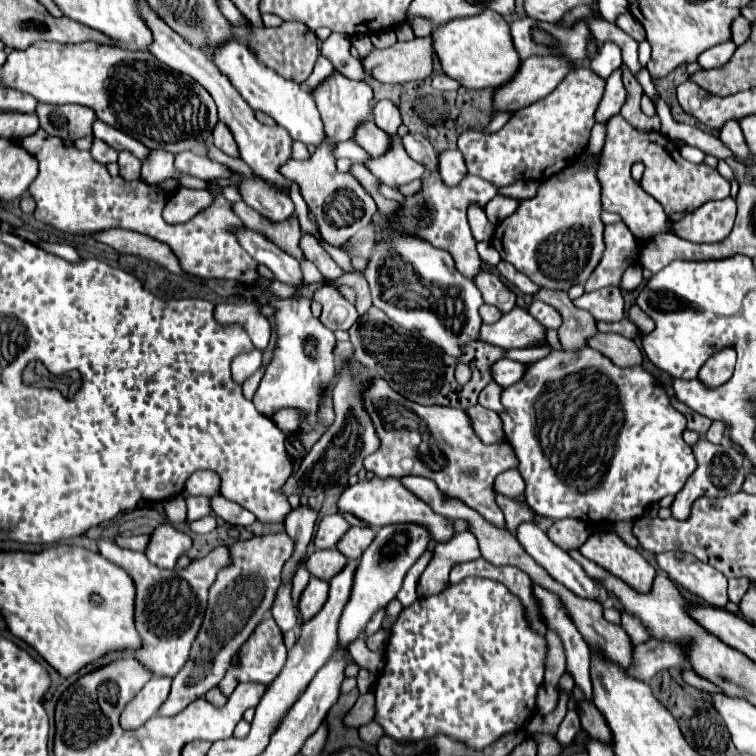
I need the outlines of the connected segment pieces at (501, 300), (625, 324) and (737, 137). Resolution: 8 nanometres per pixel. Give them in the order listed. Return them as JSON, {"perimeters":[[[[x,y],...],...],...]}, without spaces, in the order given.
{"perimeters":[[[[481,270],[479,276],[475,278],[475,284],[477,284],[477,288],[481,290],[483,300],[485,300],[487,304],[493,304],[495,308],[499,308],[499,312],[507,314],[507,312],[511,312],[511,310],[515,308],[517,296],[501,282],[499,276],[487,274],[485,270]]],[[[623,318],[619,322],[597,322],[597,330],[599,332],[615,332],[615,334],[621,334],[631,340],[639,336],[639,328],[635,328],[635,324],[627,318]]],[[[729,120],[727,124],[723,124],[723,128],[719,128],[719,140],[727,148],[731,148],[739,158],[743,158],[743,160],[749,158],[749,148],[745,144],[745,138],[743,138],[743,132],[741,132],[737,120]]]]}

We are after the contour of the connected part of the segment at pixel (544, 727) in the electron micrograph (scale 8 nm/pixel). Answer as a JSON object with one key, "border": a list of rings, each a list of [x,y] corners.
{"border":[[[559,690],[559,700],[557,703],[557,708],[546,716],[540,714],[535,715],[527,723],[527,731],[529,733],[544,733],[555,735],[560,723],[562,722],[568,708],[567,704],[569,697],[563,690]]]}

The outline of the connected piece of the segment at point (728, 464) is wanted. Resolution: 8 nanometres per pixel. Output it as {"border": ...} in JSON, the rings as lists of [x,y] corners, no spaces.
{"border":[[[701,438],[695,446],[693,446],[693,454],[697,460],[697,470],[693,472],[693,476],[687,480],[685,488],[675,496],[675,502],[671,506],[673,518],[677,520],[687,520],[687,516],[691,514],[691,504],[699,498],[699,496],[729,496],[735,492],[741,492],[743,480],[745,480],[745,462],[743,456],[737,454],[733,448],[725,448],[721,444],[711,444],[709,440]]]}

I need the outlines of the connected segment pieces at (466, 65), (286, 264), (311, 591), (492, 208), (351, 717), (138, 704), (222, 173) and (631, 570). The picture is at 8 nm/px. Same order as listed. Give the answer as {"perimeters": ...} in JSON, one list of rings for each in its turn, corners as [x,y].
{"perimeters":[[[[481,12],[479,16],[451,20],[443,24],[443,28],[433,28],[431,38],[443,72],[465,88],[495,90],[509,82],[519,68],[519,56],[509,36],[509,24],[497,12]]],[[[239,228],[237,238],[241,242],[241,246],[251,252],[251,256],[255,256],[255,260],[259,264],[265,264],[279,282],[291,284],[297,290],[303,288],[303,274],[301,274],[301,266],[295,258],[287,256],[283,250],[279,250],[273,242],[269,242],[265,236],[249,230],[249,228]]],[[[311,578],[309,584],[305,586],[305,590],[301,592],[301,598],[299,598],[299,606],[297,606],[299,616],[303,620],[309,620],[311,616],[315,616],[319,612],[319,608],[323,608],[327,594],[329,594],[329,584],[323,580]]],[[[495,196],[487,206],[485,206],[485,214],[487,214],[487,220],[491,224],[499,224],[503,218],[511,216],[517,206],[521,204],[521,200],[517,198],[507,198],[507,196]]],[[[367,692],[367,694],[361,694],[357,698],[355,706],[345,716],[345,724],[359,728],[363,724],[369,724],[373,718],[375,718],[375,694]]],[[[153,676],[143,690],[127,702],[127,706],[121,712],[121,726],[125,730],[135,730],[141,724],[145,724],[151,716],[155,716],[161,708],[161,704],[167,700],[169,690],[171,690],[171,680],[169,676]]],[[[181,152],[174,160],[174,166],[181,172],[187,172],[191,176],[199,176],[203,180],[215,180],[215,178],[231,178],[227,176],[227,166],[219,162],[211,162],[206,156],[199,156],[193,152]]],[[[615,532],[589,536],[579,552],[609,574],[629,584],[633,590],[641,594],[651,592],[655,568],[635,548],[629,548]]]]}

